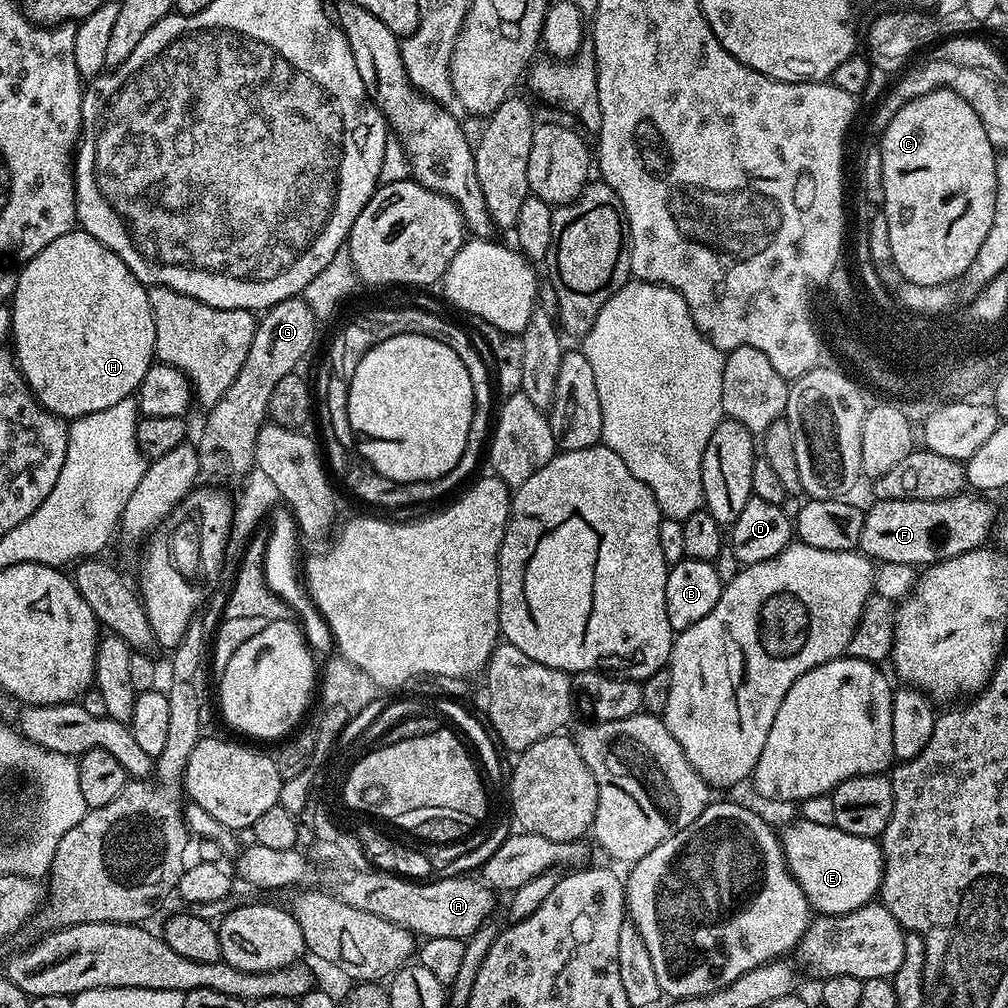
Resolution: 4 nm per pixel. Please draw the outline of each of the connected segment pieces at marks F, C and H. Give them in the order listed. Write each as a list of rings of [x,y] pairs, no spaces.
[[[961,494],[959,496],[947,496],[944,500],[876,500],[873,503],[873,508],[870,507],[864,514],[864,525],[862,526],[862,534],[860,535],[860,542],[858,545],[859,551],[863,555],[871,558],[873,561],[880,564],[910,564],[913,566],[931,566],[937,564],[942,560],[949,560],[955,556],[961,556],[967,552],[974,552],[985,547],[984,544],[988,539],[993,539],[994,529],[998,524],[998,511],[996,512],[996,504],[984,494]]]
[[[939,88],[930,94],[922,94],[913,101],[908,102],[902,110],[895,114],[884,132],[878,136],[880,141],[880,155],[878,161],[881,164],[881,181],[886,186],[886,204],[883,207],[883,214],[889,223],[890,254],[892,255],[892,267],[896,272],[900,271],[905,281],[916,283],[918,286],[938,286],[949,284],[952,280],[959,278],[968,266],[975,260],[975,255],[982,247],[986,234],[990,231],[994,219],[994,198],[995,198],[995,162],[998,155],[997,149],[992,149],[993,137],[982,126],[982,118],[974,114],[970,102],[962,98],[957,92],[951,92],[949,88]]]
[[[83,230],[54,238],[46,250],[20,269],[16,290],[10,297],[11,347],[28,389],[45,410],[71,422],[129,399],[139,389],[156,354],[156,331],[148,292],[114,250]]]

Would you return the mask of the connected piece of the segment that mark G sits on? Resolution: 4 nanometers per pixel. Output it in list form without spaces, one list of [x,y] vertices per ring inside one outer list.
[[[303,298],[278,302],[259,317],[256,333],[250,342],[250,354],[238,370],[238,378],[226,390],[226,394],[211,405],[204,433],[198,439],[200,476],[209,485],[225,486],[231,480],[243,481],[256,462],[256,439],[266,423],[268,402],[275,386],[286,375],[297,371],[296,363],[307,354],[316,340],[316,315]]]

